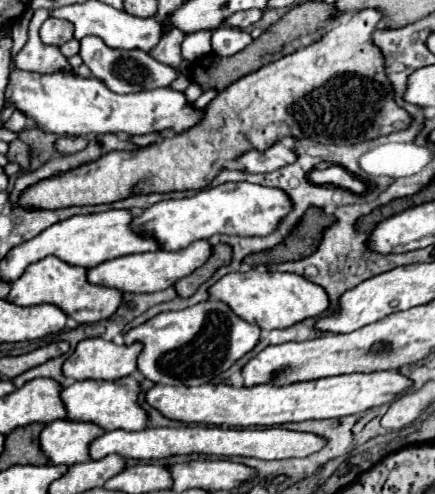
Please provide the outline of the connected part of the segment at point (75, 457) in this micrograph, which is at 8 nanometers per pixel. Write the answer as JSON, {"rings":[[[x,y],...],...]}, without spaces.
{"rings":[[[54,420],[40,434],[40,446],[48,452],[50,464],[78,464],[90,460],[90,444],[102,436],[106,430],[94,422],[72,422],[72,420]]]}

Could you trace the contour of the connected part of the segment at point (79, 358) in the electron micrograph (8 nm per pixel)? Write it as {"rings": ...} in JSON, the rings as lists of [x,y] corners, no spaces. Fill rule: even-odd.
{"rings":[[[104,338],[82,340],[74,354],[64,362],[64,376],[74,380],[118,380],[136,370],[142,344],[116,346]]]}

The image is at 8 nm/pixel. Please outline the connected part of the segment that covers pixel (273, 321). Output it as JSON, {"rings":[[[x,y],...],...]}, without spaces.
{"rings":[[[232,272],[220,278],[216,284],[212,284],[208,292],[212,298],[228,304],[242,320],[258,324],[262,330],[288,328],[306,318],[316,318],[324,314],[330,306],[330,298],[322,286],[312,284],[304,276],[288,272]]]}

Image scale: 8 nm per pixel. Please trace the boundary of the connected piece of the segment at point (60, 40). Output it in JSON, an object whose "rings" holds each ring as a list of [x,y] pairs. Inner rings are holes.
{"rings":[[[48,16],[40,28],[40,38],[44,44],[56,44],[62,46],[64,42],[68,42],[72,38],[72,28],[74,24],[62,18],[54,18]]]}

